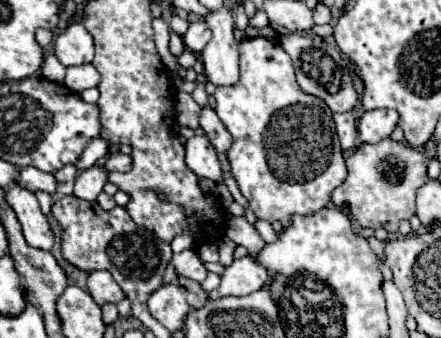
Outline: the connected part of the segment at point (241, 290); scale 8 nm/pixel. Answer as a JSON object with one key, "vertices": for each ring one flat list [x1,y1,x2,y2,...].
{"vertices":[[243,257,235,259,225,269,225,273,221,275,221,285,217,289,217,295,219,297,251,295,261,287,265,287,267,283,271,283,267,269,261,267,253,257]]}

